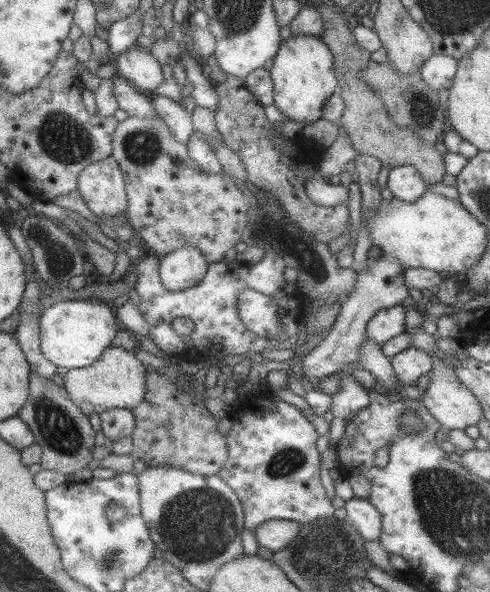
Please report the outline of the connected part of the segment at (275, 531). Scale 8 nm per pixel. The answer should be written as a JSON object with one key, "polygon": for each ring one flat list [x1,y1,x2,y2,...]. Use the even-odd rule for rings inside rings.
{"polygon":[[268,520,257,525,255,531,256,541,262,551,272,549,278,551,286,547,291,539,298,535,301,523,290,520]]}

